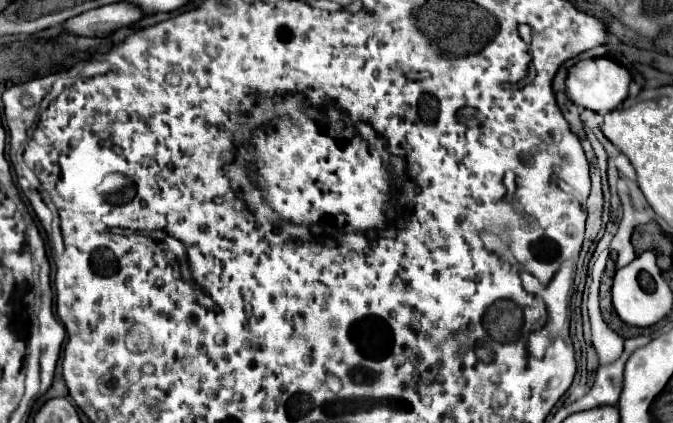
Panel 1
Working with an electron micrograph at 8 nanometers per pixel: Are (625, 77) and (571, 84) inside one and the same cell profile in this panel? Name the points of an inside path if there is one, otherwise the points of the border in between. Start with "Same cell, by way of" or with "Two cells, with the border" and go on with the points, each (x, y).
Same cell, by way of (598, 86)

